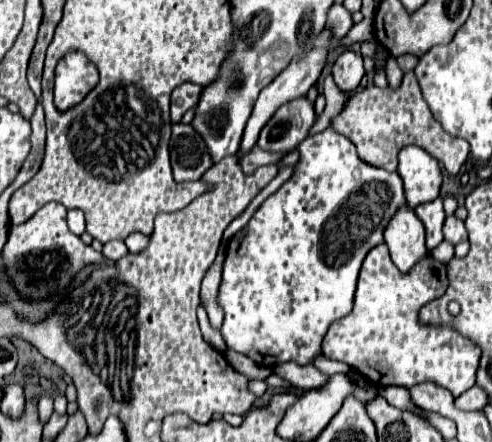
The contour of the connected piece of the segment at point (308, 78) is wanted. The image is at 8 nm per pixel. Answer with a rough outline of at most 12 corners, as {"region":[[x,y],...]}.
{"region":[[324,30],[302,60],[294,60],[260,92],[244,128],[240,154],[254,148],[260,130],[280,106],[306,92],[326,62]]}

